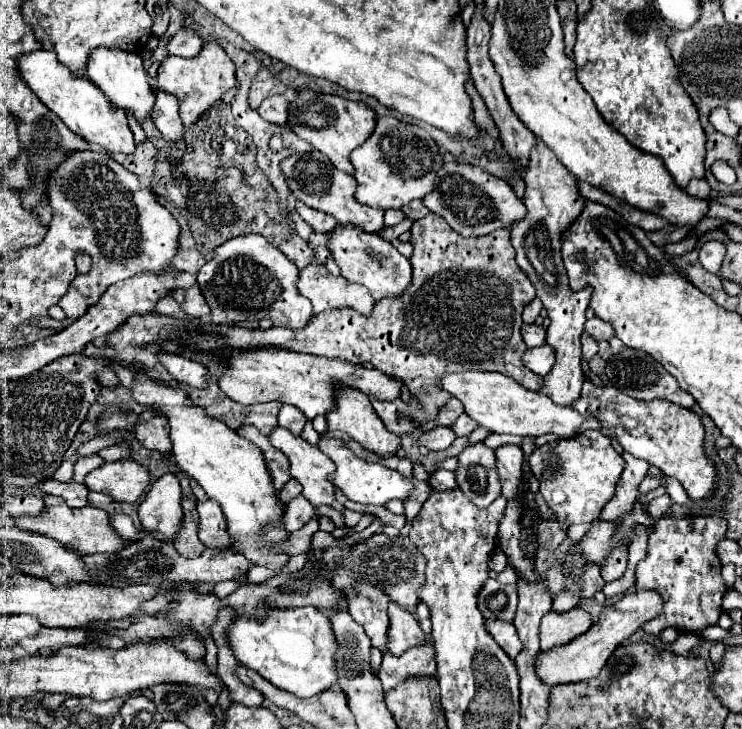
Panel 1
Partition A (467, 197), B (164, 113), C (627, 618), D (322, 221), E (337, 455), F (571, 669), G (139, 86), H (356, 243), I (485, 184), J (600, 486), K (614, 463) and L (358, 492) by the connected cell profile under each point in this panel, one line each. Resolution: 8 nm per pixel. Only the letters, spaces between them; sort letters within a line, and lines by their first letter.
A I
B
C F
D
E L
G
H
J K

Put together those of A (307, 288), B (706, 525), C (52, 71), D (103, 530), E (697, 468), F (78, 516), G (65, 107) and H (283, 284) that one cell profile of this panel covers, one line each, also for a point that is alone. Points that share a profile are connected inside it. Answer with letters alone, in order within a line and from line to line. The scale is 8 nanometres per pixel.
A
B
C G
D F
E
H

